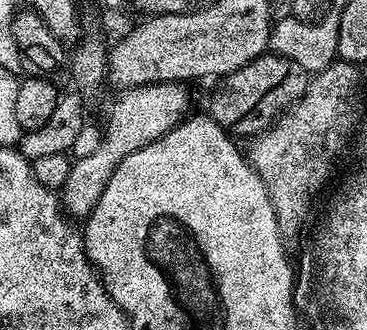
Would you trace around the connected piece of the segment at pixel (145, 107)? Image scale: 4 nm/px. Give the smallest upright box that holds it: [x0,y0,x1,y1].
[61,83,192,220]

